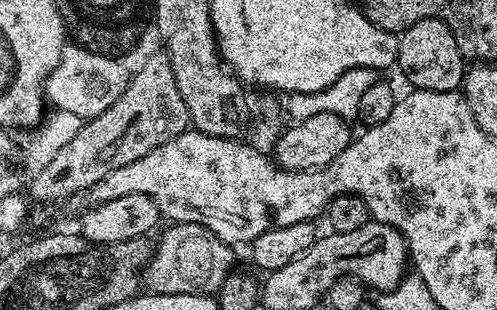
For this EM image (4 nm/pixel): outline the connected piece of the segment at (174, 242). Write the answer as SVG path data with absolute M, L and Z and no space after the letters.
M176 222L159 238L141 271L141 282L152 294L209 294L222 288L222 282L236 265L235 254L209 228L192 222Z

